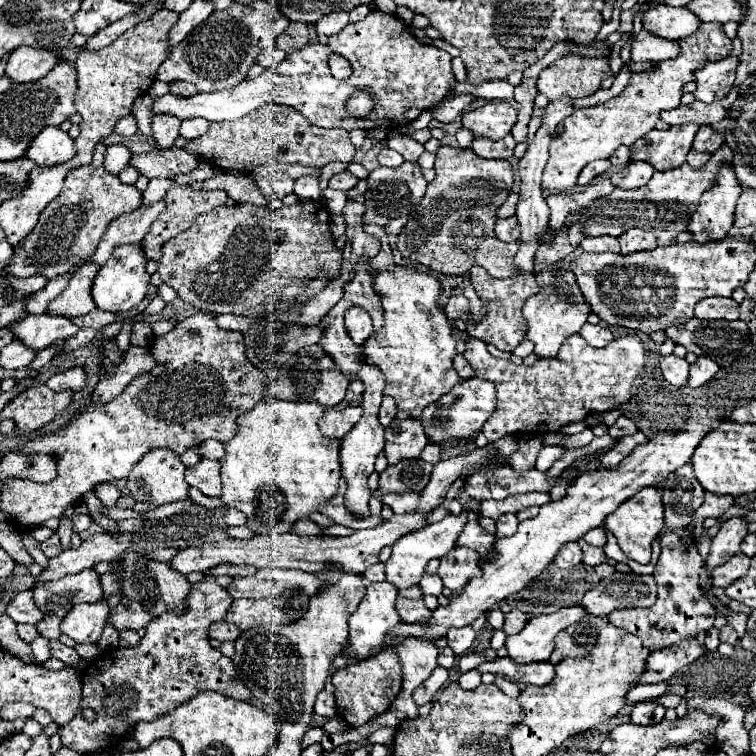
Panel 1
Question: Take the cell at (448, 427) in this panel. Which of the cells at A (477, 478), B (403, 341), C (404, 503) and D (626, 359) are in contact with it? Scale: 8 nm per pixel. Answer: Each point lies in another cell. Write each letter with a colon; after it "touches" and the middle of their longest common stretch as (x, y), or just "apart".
A: apart
B: touches (440, 397)
C: apart
D: touches (495, 398)

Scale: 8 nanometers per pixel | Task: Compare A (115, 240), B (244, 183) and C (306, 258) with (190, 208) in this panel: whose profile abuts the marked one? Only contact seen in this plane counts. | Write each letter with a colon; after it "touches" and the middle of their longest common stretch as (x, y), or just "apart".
A: touches (153, 221)
B: touches (209, 189)
C: touches (186, 228)

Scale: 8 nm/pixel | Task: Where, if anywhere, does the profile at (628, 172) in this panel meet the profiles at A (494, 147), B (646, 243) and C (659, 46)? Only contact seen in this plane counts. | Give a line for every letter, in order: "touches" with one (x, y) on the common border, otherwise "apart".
A: apart
B: apart
C: apart

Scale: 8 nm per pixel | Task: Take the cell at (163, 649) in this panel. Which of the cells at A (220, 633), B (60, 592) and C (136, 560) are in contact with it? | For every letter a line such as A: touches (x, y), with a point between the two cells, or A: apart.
A: touches (211, 625)
B: apart
C: touches (174, 612)

